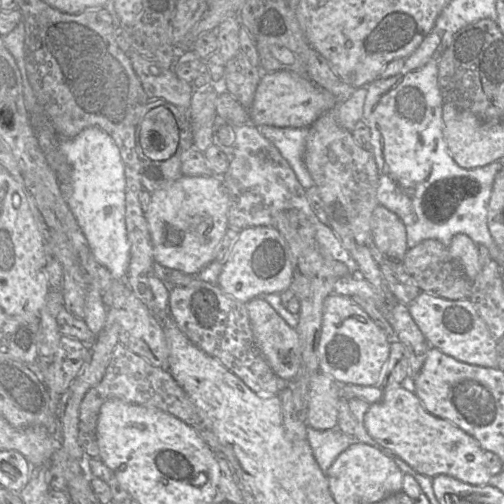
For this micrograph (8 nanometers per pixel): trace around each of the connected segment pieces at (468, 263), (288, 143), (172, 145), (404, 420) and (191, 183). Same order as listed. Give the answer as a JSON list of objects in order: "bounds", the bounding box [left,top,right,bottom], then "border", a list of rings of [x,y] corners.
[{"bounds":[448,233,482,281],"border":[[[459,233],[451,239],[448,251],[465,276],[474,281],[482,269],[478,245],[469,236]]]},{"bounds":[258,125,313,189],"border":[[[264,125],[258,126],[258,130],[287,160],[300,184],[305,189],[313,186],[313,179],[304,164],[308,127],[296,128]]]},{"bounds":[139,106,179,160],"border":[[[158,106],[147,111],[139,125],[139,143],[151,160],[167,160],[177,151],[179,129],[169,109]]]},{"bounds":[365,383,491,485],"border":[[[399,383],[388,385],[380,400],[370,404],[365,427],[380,445],[404,460],[416,472],[431,478],[444,474],[472,485],[486,485],[491,477],[484,450],[475,438],[450,421],[428,412],[414,393]]]},{"bounds":[145,176,230,275],"border":[[[186,176],[151,193],[145,218],[155,262],[169,270],[197,275],[216,259],[218,246],[228,229],[230,197],[220,176]]]}]

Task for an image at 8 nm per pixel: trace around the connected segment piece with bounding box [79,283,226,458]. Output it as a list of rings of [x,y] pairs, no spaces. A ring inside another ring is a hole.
[[[127,286],[115,294],[110,307],[106,306],[106,323],[119,325],[119,343],[115,346],[101,381],[87,391],[80,404],[79,437],[85,453],[99,458],[96,425],[104,402],[117,399],[126,403],[159,409],[183,421],[208,444],[217,458],[226,458],[218,437],[206,414],[190,399],[171,374],[166,371],[169,349],[162,325]]]

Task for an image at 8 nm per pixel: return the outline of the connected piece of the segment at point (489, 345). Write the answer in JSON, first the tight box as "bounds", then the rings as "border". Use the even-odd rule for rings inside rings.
{"bounds":[409,291,497,367],"border":[[[421,291],[409,304],[411,316],[432,347],[456,360],[482,367],[497,367],[497,340],[470,299],[445,299]]]}

